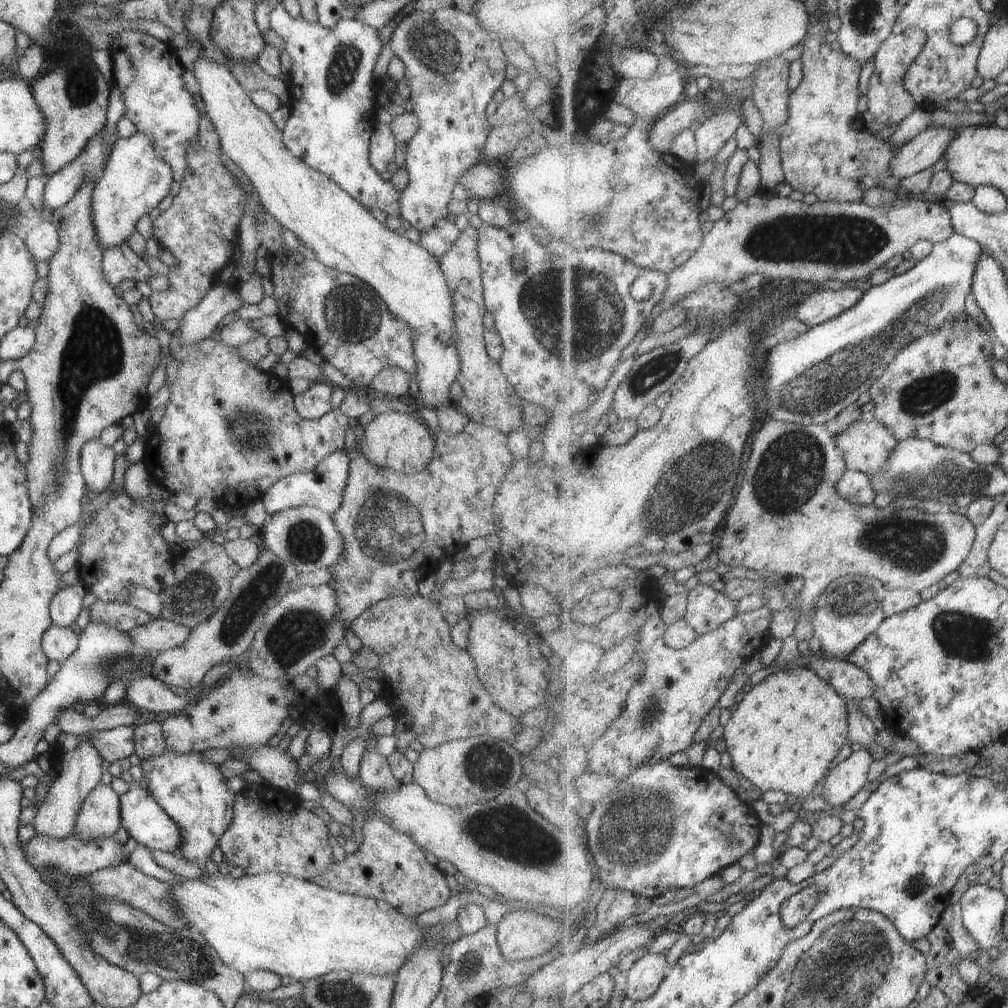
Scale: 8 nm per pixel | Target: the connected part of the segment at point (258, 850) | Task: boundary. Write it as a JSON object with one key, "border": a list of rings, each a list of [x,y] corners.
{"border":[[[249,784],[235,795],[232,809],[229,826],[218,840],[219,850],[229,870],[239,866],[247,876],[274,872],[309,881],[323,873],[333,862],[331,847],[327,841],[330,835],[327,823],[317,817],[313,811],[300,807],[294,794],[269,785]]]}

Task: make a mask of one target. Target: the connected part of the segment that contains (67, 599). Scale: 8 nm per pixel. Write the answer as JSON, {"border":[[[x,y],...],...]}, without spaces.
{"border":[[[79,580],[75,584],[59,589],[49,601],[48,611],[53,624],[69,627],[82,609],[82,598],[87,593]]]}

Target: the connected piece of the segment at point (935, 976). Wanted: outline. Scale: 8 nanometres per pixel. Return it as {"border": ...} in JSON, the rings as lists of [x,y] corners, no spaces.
{"border":[[[937,925],[927,937],[930,950],[927,957],[926,981],[930,988],[940,988],[953,1001],[960,1003],[967,998],[972,986],[960,975],[960,952],[954,945],[951,933]]]}

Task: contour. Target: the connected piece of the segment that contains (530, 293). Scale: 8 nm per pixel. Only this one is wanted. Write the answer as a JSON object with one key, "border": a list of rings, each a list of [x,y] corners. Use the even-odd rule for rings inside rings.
{"border":[[[513,220],[511,224],[505,229],[496,229],[495,227],[489,227],[482,225],[477,229],[478,235],[476,238],[476,249],[478,252],[478,259],[480,262],[480,277],[482,280],[482,295],[484,298],[484,307],[491,314],[494,320],[494,328],[498,332],[500,339],[502,340],[503,351],[500,355],[500,359],[497,364],[506,376],[508,383],[514,388],[517,396],[528,403],[535,403],[542,406],[549,414],[551,414],[552,421],[556,428],[556,434],[560,437],[581,437],[586,438],[588,427],[586,422],[591,418],[591,408],[599,394],[605,390],[607,382],[611,380],[613,372],[617,370],[619,362],[621,363],[621,356],[623,356],[623,350],[635,340],[635,336],[639,334],[641,326],[645,326],[645,320],[651,316],[651,312],[655,310],[655,306],[664,302],[665,295],[669,288],[668,274],[661,271],[654,271],[653,269],[645,270],[645,268],[639,268],[635,266],[633,262],[625,260],[624,256],[619,254],[611,254],[611,252],[603,252],[601,248],[588,248],[587,250],[575,249],[573,252],[565,252],[553,247],[548,241],[536,231],[535,228],[529,224],[523,224]],[[511,256],[523,257],[525,260],[525,270],[523,272],[516,272],[511,267]],[[645,276],[645,279],[652,285],[652,291],[650,296],[646,300],[634,300],[631,296],[631,286],[637,278]]]}

